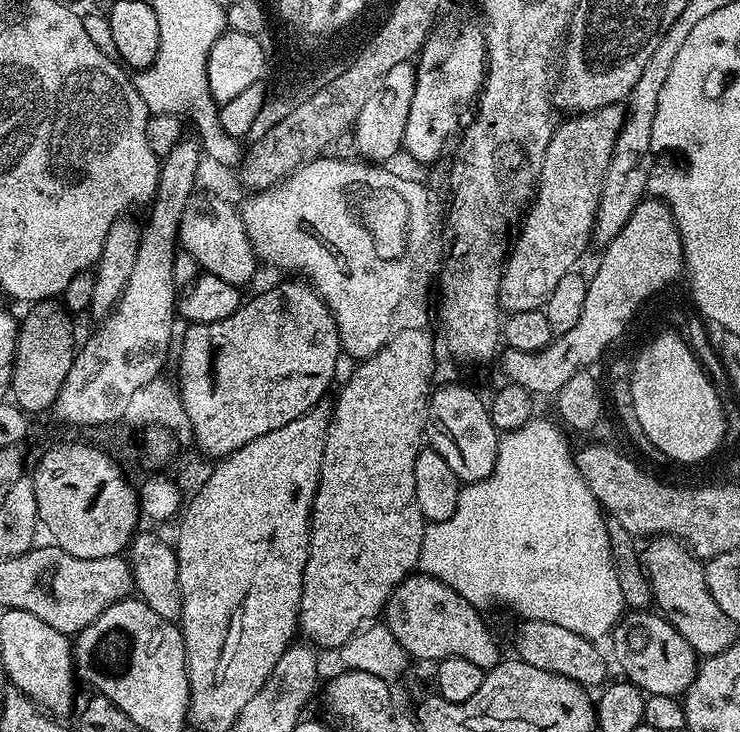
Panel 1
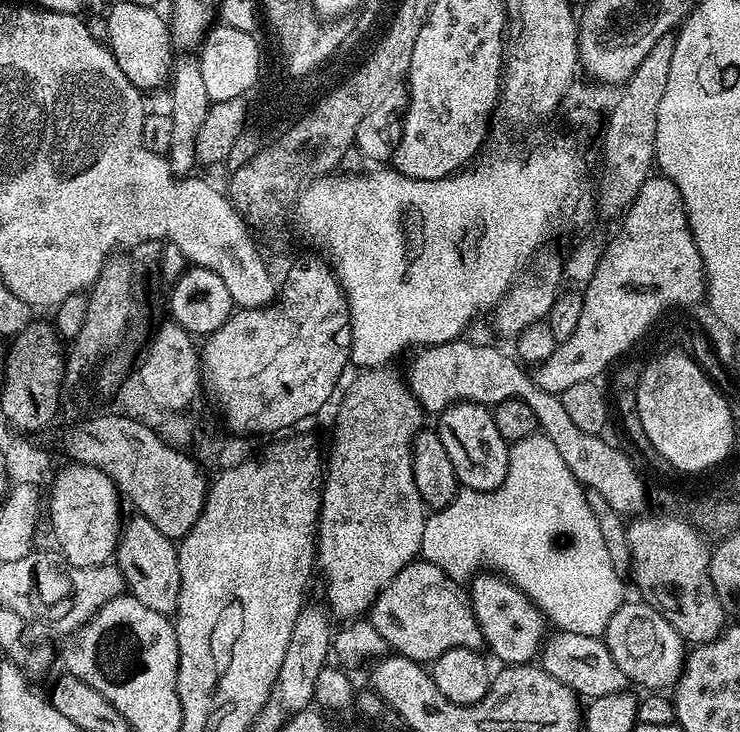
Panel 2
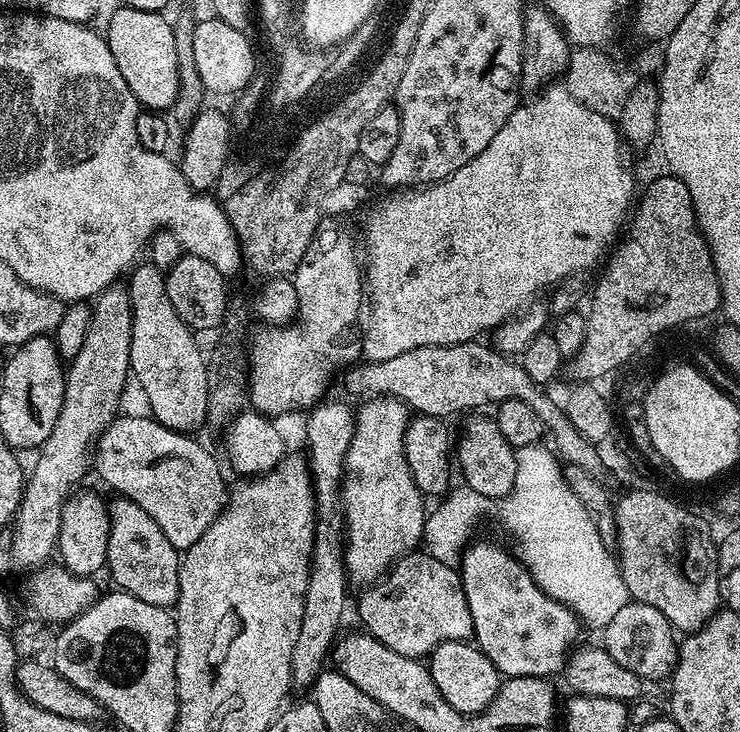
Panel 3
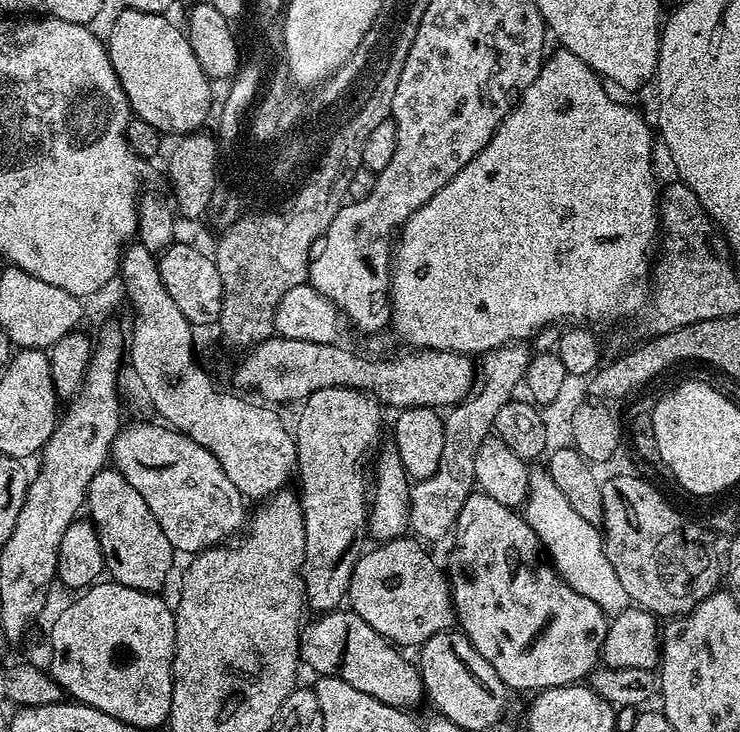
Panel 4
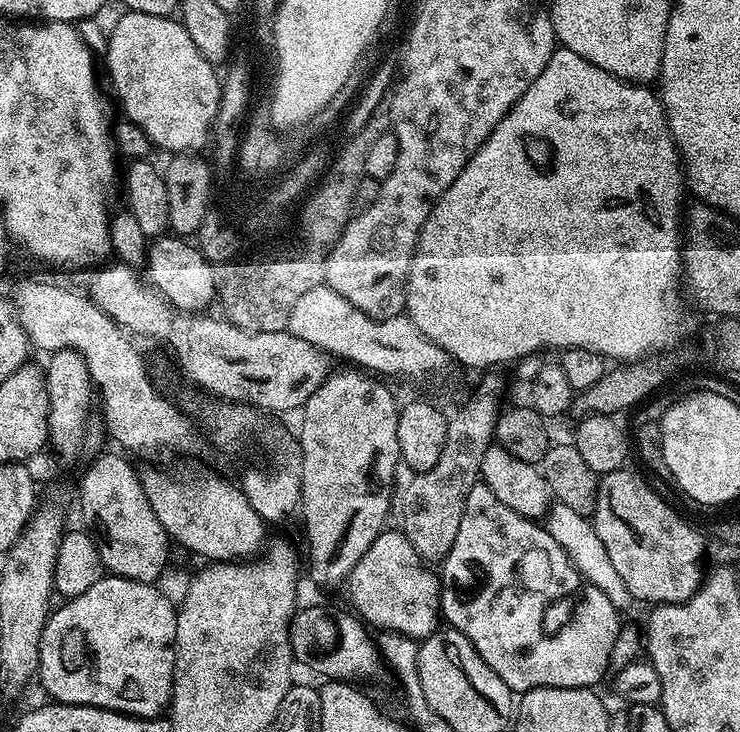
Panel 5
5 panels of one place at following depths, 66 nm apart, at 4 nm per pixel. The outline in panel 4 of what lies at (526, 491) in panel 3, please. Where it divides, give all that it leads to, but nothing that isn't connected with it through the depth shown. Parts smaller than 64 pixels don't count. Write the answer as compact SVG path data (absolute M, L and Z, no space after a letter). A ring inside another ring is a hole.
M547 470L529 471L528 498L522 505L522 515L540 539L541 549L546 553L556 573L578 594L590 598L609 617L615 617L630 606L626 589L618 582L610 558L606 558L604 537L597 525L579 517L570 506L569 499L554 484Z

